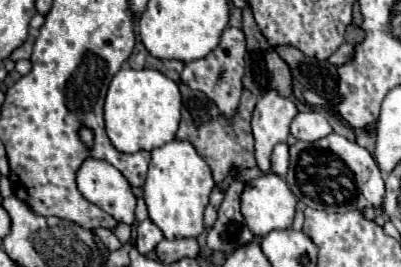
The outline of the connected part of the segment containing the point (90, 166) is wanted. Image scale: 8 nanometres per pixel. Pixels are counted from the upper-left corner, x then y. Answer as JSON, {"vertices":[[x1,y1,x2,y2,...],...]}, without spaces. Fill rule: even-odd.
{"vertices":[[85,160,77,172,77,188,89,202,97,204,117,222,135,224,137,198,127,178,115,166,103,160]]}

